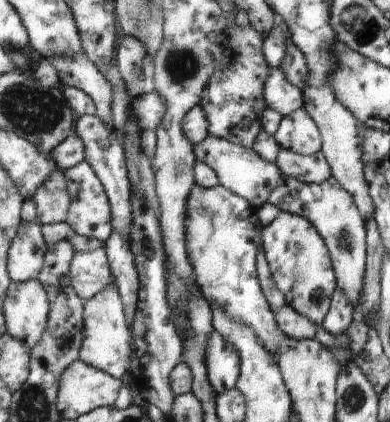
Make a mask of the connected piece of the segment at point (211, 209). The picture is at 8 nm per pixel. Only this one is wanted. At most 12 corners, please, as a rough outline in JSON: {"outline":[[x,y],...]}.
{"outline":[[224,186],[186,200],[194,284],[277,363],[257,210]]}

